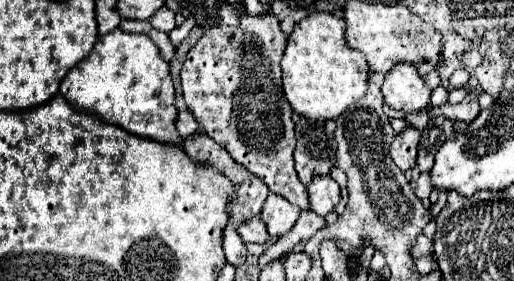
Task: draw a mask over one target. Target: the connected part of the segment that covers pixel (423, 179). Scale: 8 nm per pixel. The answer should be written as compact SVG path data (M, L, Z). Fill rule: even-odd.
M421 174L421 176L417 178L417 182L415 182L415 194L417 194L417 198L419 198L419 200L429 198L431 190L433 190L433 186L431 186L431 182L429 182L429 174Z

